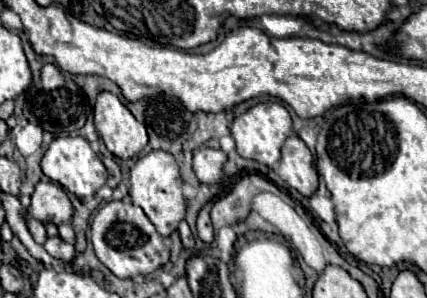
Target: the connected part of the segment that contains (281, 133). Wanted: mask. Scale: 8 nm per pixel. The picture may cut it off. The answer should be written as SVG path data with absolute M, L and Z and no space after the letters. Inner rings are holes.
M262 102L252 106L250 110L246 110L242 116L238 116L230 128L230 134L236 142L236 150L242 158L248 160L256 160L260 164L266 166L274 166L280 160L280 148L284 144L284 140L290 136L292 132L292 120L288 110L278 104L278 102Z

